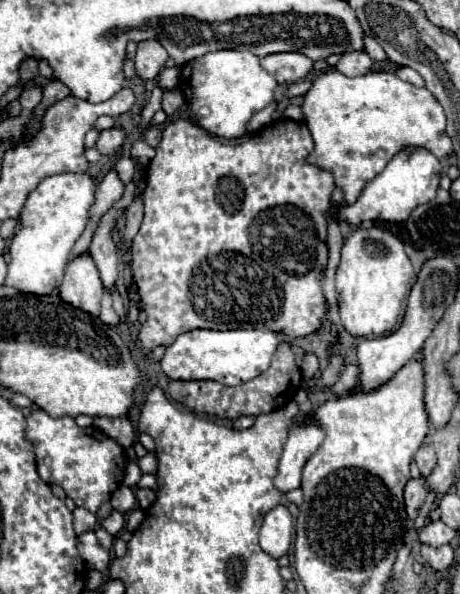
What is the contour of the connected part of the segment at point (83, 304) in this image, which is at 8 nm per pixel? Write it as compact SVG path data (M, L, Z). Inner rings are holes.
M89 253L75 257L67 265L63 283L59 285L59 295L61 299L65 299L65 303L85 313L99 315L103 283L99 279L99 271Z

